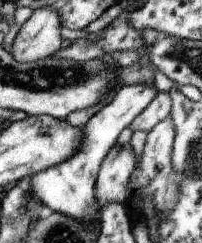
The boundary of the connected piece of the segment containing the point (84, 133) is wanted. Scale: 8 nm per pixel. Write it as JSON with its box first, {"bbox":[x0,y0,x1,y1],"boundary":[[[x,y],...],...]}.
{"bbox":[23,82,157,224],"boundary":[[[151,82],[151,86],[147,86],[147,84],[119,86],[112,96],[111,102],[103,105],[85,124],[81,125],[79,146],[73,152],[73,156],[69,156],[61,164],[55,164],[47,170],[37,172],[35,176],[26,178],[23,182],[25,189],[31,192],[35,201],[48,207],[51,212],[81,220],[85,224],[100,222],[100,216],[97,216],[97,200],[95,200],[95,181],[101,161],[115,143],[117,134],[149,106],[149,102],[153,100],[154,96],[157,96],[157,93],[153,82]]]}

